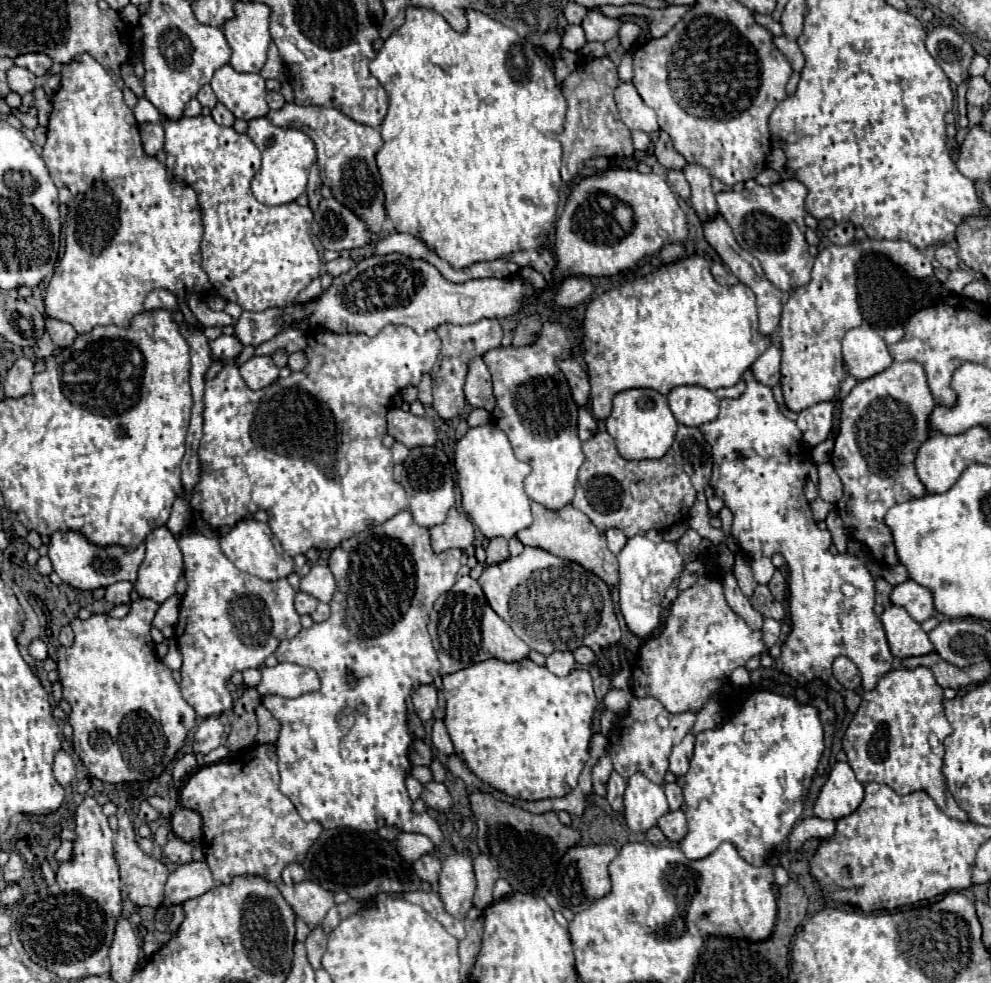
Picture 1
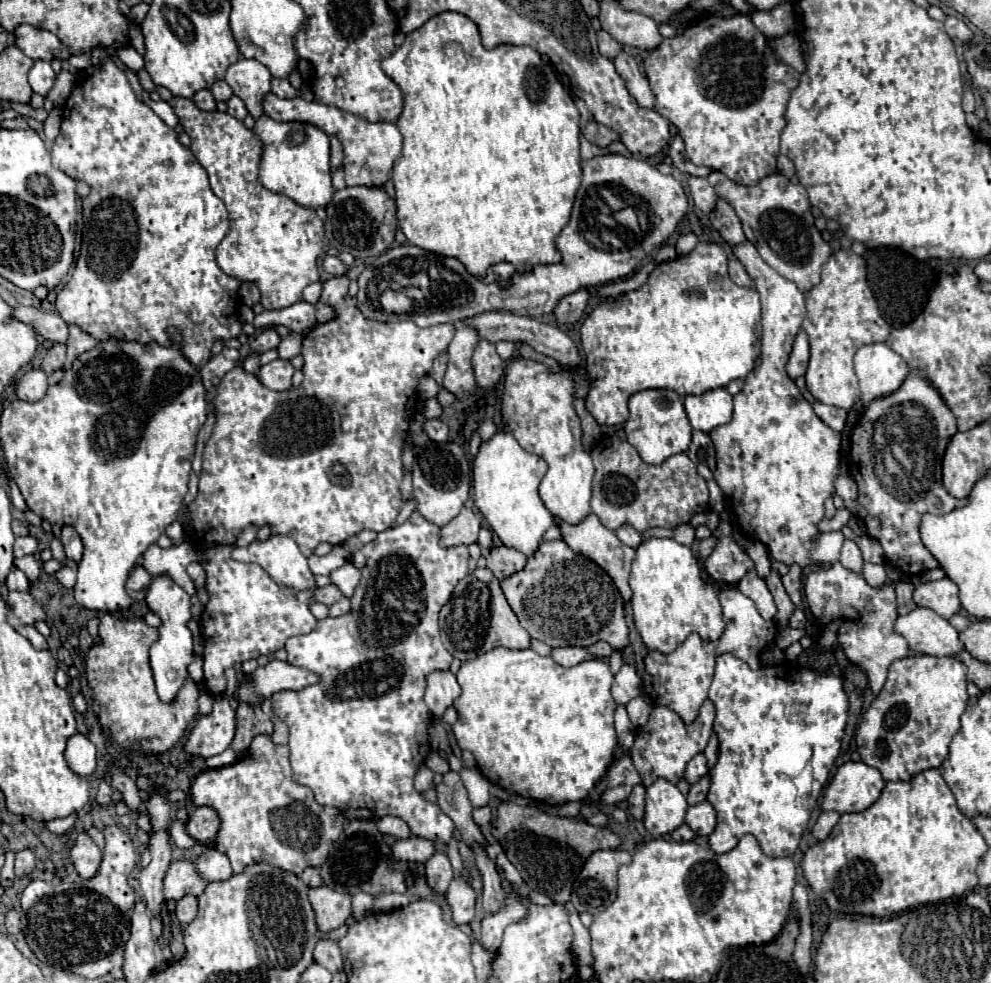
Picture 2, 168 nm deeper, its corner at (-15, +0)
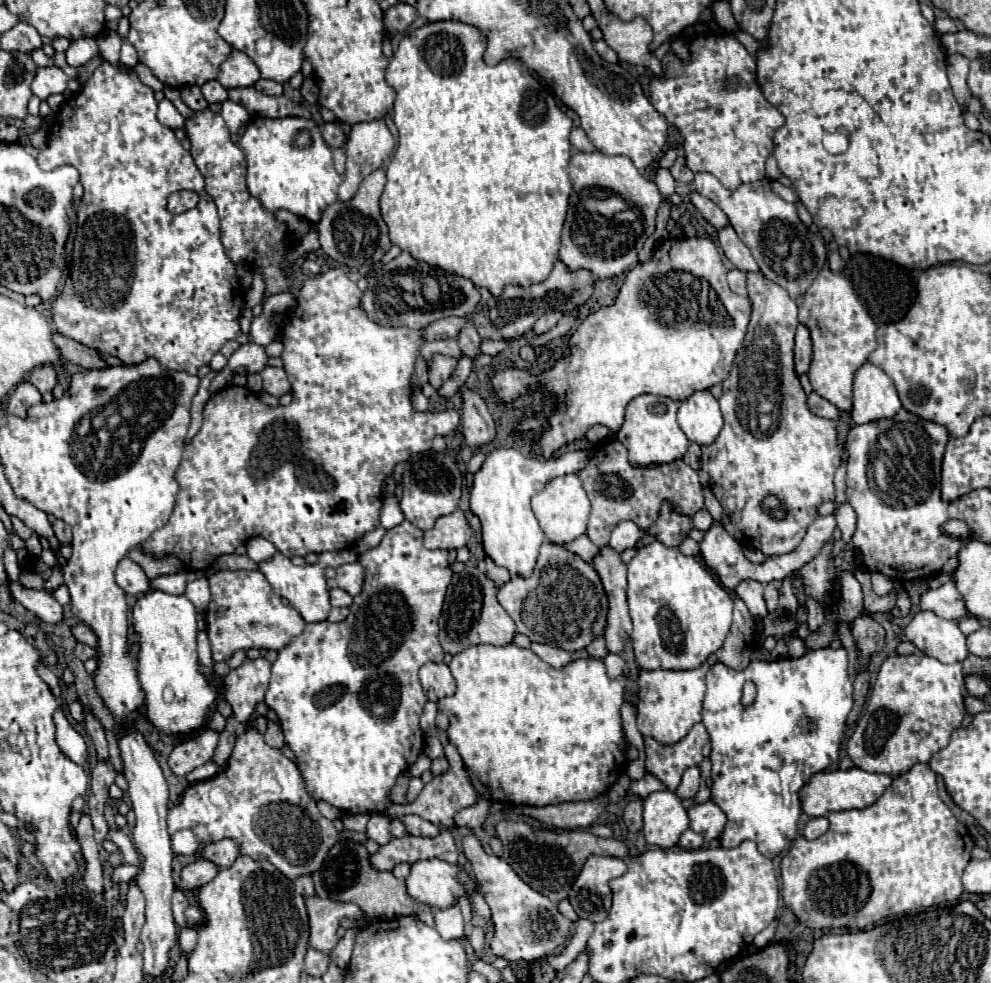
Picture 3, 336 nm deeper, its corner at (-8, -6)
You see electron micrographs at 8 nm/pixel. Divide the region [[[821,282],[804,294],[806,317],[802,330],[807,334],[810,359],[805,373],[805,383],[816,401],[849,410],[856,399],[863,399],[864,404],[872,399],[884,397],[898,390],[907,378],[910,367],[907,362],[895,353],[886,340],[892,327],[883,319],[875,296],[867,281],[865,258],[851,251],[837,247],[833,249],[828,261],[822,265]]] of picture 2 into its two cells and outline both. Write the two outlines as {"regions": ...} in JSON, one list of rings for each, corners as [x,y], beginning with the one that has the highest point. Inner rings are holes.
{"regions":[[[[837,247],[822,265],[821,282],[804,294],[806,317],[802,330],[807,334],[810,359],[805,383],[816,401],[849,410],[860,399],[860,387],[854,370],[854,355],[861,346],[886,342],[892,327],[883,319],[867,281],[865,258]]],[[[887,342],[861,346],[854,355],[854,370],[864,404],[898,390],[910,367]]]]}

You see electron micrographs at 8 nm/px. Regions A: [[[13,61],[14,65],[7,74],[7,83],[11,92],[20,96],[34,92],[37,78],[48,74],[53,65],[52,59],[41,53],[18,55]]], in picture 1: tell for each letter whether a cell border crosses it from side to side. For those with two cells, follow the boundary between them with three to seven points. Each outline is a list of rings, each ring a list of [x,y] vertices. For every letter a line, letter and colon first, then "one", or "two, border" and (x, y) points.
A: two, border (14, 64), (24, 66), (37, 77)

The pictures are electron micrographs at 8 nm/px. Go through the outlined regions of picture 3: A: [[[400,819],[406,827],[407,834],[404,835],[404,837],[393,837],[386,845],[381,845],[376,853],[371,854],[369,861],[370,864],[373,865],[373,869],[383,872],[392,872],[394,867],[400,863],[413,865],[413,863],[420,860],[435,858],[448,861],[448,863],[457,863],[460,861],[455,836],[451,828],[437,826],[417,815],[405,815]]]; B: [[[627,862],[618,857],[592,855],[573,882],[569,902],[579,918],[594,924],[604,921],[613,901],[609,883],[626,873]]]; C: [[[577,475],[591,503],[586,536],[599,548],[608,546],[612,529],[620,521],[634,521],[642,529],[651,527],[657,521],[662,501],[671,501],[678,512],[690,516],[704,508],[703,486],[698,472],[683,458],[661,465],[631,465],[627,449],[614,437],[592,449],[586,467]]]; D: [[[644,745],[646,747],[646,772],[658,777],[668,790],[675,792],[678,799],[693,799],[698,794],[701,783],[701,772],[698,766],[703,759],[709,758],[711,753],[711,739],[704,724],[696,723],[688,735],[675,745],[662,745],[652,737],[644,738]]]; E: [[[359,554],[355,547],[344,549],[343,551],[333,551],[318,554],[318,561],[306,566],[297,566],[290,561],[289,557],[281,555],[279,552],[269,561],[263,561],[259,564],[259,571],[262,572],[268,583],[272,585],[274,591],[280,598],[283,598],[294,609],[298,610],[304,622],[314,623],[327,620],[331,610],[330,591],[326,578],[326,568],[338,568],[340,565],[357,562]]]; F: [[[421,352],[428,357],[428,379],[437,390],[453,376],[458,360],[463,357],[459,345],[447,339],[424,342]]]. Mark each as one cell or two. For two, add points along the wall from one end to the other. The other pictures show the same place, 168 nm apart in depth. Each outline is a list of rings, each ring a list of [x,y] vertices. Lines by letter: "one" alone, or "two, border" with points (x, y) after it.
A: two, border (442, 827), (433, 836), (407, 834)
B: one
C: one
D: two, border (697, 766), (690, 766), (681, 775), (675, 792)
E: one
F: two, border (428, 357), (432, 353), (440, 353), (453, 356), (457, 360)

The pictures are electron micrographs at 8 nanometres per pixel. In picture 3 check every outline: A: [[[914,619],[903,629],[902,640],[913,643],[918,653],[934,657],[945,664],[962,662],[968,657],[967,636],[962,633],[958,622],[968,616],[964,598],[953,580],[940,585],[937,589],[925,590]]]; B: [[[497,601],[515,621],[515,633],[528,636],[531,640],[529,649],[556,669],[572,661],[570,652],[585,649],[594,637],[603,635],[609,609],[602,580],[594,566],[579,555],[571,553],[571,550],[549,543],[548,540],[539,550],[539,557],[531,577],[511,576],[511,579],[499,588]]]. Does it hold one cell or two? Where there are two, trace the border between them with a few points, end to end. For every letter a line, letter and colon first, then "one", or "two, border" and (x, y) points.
A: two, border (918, 610), (931, 610), (942, 618), (953, 619), (957, 622)
B: two, border (531, 642), (554, 645), (569, 652)

